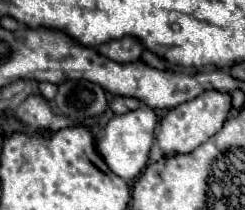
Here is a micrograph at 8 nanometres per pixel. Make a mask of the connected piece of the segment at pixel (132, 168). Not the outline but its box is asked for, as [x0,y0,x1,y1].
[97,108,157,182]

